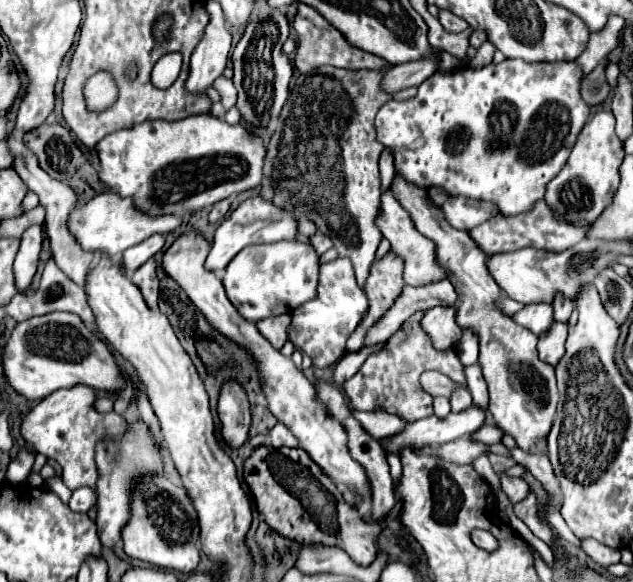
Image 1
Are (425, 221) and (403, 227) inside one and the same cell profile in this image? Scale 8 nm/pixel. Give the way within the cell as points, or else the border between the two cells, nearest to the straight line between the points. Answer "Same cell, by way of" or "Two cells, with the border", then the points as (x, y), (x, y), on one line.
Two cells, with the border (389, 190), (398, 200), (398, 203), (410, 213), (416, 229), (424, 237), (434, 241), (435, 254), (438, 261), (451, 272), (451, 280)

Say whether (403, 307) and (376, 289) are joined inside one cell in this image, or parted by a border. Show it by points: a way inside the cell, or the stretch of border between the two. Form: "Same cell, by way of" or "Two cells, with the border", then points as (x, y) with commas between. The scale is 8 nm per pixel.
Two cells, with the border (368, 331), (394, 304), (394, 301), (396, 301), (405, 285)

